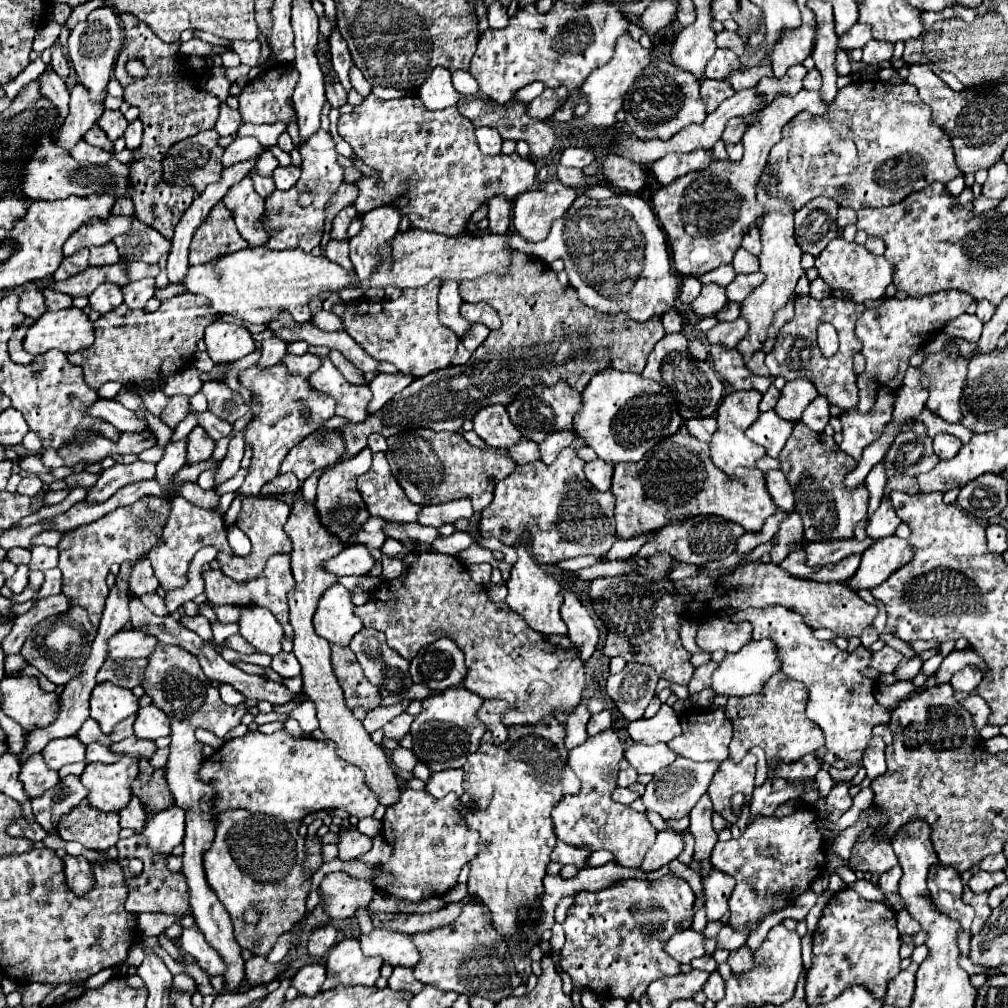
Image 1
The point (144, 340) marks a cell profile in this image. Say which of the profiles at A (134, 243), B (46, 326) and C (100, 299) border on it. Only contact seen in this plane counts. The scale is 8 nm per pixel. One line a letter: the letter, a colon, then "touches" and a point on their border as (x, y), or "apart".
A: apart
B: touches (86, 347)
C: touches (112, 309)

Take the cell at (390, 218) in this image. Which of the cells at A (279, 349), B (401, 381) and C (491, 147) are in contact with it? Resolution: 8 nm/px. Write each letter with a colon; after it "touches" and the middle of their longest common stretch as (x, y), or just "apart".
A: apart
B: apart
C: apart

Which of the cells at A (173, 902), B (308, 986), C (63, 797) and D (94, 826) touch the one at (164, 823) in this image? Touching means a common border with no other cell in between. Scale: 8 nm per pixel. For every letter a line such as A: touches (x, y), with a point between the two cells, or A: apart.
A: touches (148, 847)
B: apart
C: apart
D: apart

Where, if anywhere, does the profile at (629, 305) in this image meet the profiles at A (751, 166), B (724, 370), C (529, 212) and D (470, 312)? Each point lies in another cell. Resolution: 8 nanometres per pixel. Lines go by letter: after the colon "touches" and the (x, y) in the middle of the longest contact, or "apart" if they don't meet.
A: touches (666, 236)
B: apart
C: touches (550, 227)
D: apart

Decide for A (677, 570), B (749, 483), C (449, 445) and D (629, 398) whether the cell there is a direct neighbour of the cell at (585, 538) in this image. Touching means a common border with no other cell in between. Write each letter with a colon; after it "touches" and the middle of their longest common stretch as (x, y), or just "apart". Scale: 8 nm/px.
A: apart
B: touches (613, 513)
C: touches (495, 487)
D: touches (581, 437)

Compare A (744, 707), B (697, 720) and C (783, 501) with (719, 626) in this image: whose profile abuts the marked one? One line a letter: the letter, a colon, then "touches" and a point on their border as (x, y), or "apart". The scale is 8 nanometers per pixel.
A: apart
B: apart
C: apart

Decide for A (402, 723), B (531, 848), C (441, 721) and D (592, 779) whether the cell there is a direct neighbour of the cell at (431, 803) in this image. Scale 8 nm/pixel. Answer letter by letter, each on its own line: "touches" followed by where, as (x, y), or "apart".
A: apart
B: touches (472, 830)
C: apart
D: apart

